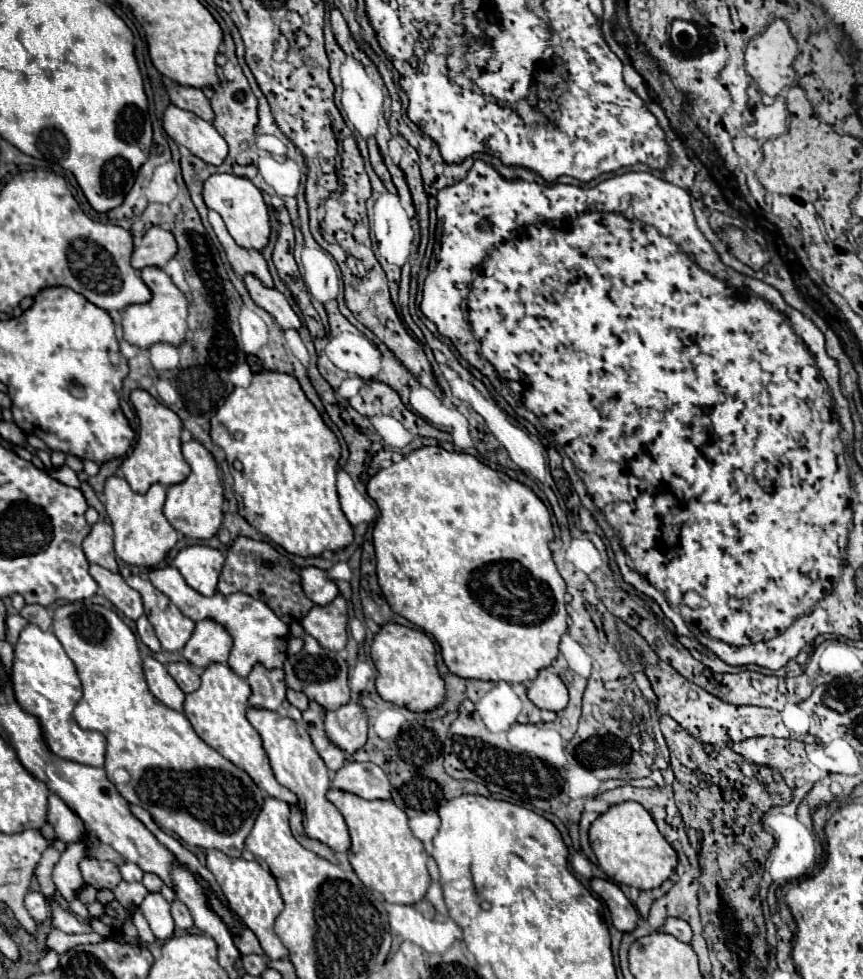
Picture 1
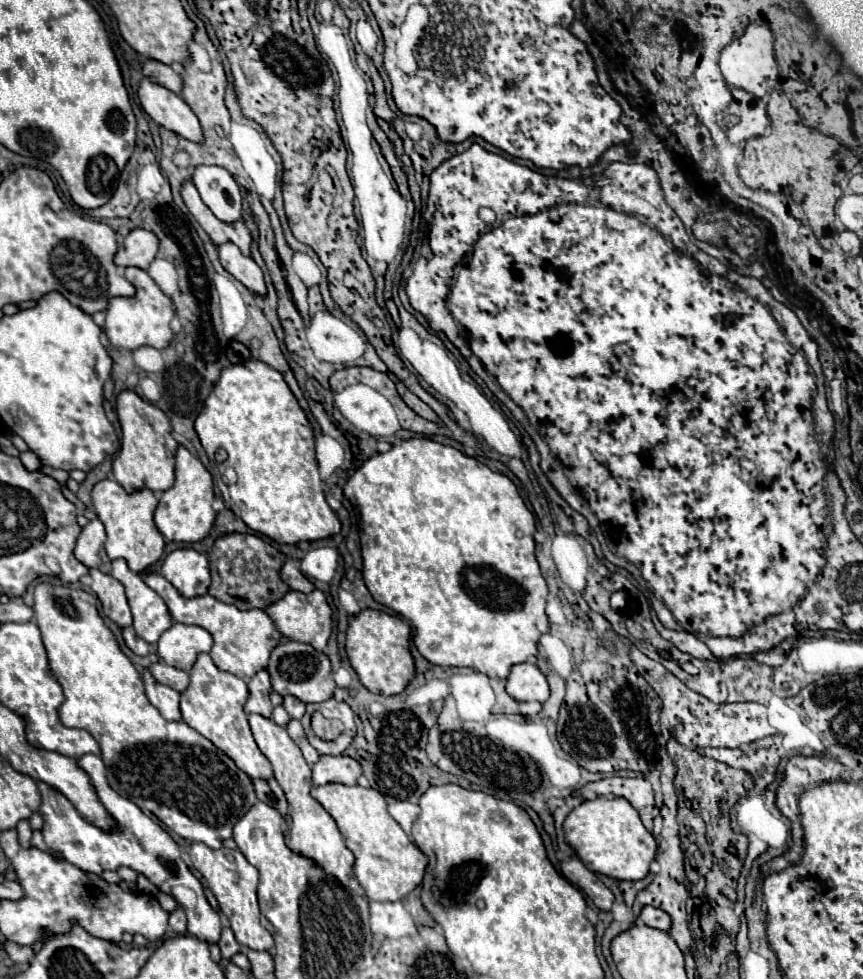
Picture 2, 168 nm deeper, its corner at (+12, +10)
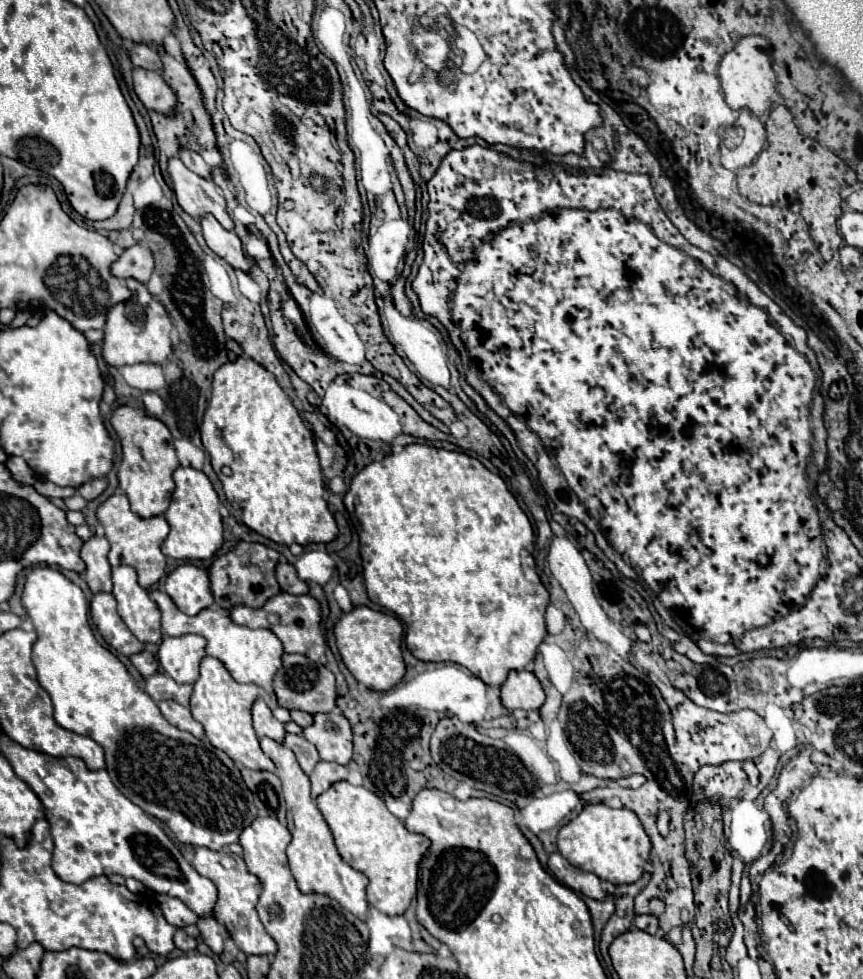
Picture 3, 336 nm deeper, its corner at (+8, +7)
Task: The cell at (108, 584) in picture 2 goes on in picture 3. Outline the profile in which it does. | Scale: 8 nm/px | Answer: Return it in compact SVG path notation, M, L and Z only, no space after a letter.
M106 592L96 594L90 604L90 616L96 630L106 640L108 646L112 646L114 650L128 658L138 652L144 652L144 644L136 640L136 636L132 636L128 626L120 620L116 612L116 600L112 594Z

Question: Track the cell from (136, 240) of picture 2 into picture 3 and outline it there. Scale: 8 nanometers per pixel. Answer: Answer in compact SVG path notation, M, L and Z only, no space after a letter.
M140 244L126 248L122 256L112 264L112 276L134 278L134 280L140 280L142 284L148 282L152 270L154 270L152 252Z

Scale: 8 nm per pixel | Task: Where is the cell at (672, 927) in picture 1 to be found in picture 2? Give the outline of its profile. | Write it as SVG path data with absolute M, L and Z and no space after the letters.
M650 905L642 909L640 919L642 919L648 927L654 927L654 929L668 931L668 929L672 927L672 917L668 917L668 913L664 913L662 909L656 909L656 907L650 907Z

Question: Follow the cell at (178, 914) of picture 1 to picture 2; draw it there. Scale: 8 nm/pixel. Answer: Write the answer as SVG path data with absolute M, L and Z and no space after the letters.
M178 907L178 909L174 909L174 911L170 911L168 925L170 925L176 933L180 933L180 935L184 935L184 933L186 933L186 915L184 915L184 911L182 911L180 907Z

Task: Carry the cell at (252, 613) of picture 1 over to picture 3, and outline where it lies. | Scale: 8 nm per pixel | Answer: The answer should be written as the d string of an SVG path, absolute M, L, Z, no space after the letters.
M152 590L150 598L156 602L158 610L162 612L162 634L164 636L184 636L184 634L204 636L208 642L206 654L222 660L236 682L240 682L240 684L254 682L272 694L272 678L282 664L280 658L282 658L284 650L282 650L282 642L270 630L264 630L264 628L252 630L248 626L238 626L230 620L228 610L224 610L224 608L220 608L220 610L206 608L196 616L186 616L184 612L180 612L176 608L176 604L170 600L170 596L160 590Z

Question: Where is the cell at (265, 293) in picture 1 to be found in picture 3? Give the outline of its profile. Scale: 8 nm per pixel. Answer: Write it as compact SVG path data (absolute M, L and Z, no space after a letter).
M212 214L200 216L198 222L200 222L200 226L202 226L202 234L204 234L206 244L208 244L220 258L224 258L232 268L238 268L238 270L242 270L242 272L250 272L252 262L246 258L246 254L244 254L244 250L242 250L242 244L240 244L240 238L238 238L234 232L224 230Z

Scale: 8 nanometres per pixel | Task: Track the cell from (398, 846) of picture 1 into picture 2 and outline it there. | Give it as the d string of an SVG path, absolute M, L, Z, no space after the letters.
M326 783L326 785L312 787L312 797L334 817L334 821L346 841L346 847L354 853L354 877L364 887L368 899L372 899L372 901L400 901L414 887L418 887L422 883L428 859L418 847L412 845L410 837L390 817L388 805L376 789L364 789L360 785L350 787L350 785L340 785L340 783Z

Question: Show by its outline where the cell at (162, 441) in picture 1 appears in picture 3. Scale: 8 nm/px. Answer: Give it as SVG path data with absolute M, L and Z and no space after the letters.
M130 406L116 408L110 424L116 430L116 436L122 444L122 464L118 470L118 480L120 480L120 490L130 500L132 512L140 518L162 516L174 492L172 474L180 466L170 430L160 420L148 418L142 410L134 410Z

